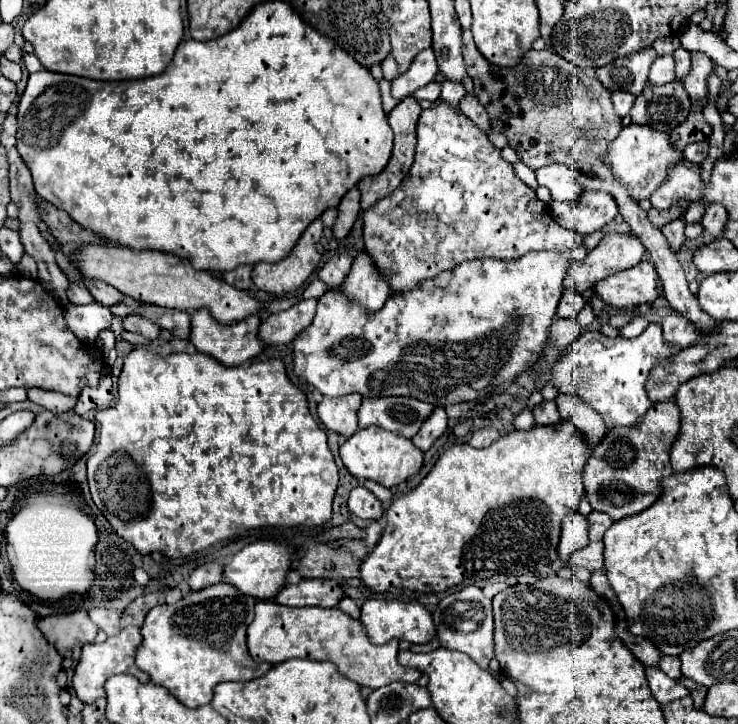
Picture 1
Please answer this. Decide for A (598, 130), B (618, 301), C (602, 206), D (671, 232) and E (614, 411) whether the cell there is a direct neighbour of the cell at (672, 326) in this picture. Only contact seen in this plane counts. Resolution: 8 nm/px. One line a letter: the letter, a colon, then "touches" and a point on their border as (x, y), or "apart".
A: touches (687, 318)
B: apart
C: apart
D: apart
E: touches (664, 338)

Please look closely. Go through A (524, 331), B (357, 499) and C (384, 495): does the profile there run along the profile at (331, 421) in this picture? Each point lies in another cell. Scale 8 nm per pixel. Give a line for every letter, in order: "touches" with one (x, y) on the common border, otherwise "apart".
A: touches (345, 394)
B: apart
C: apart

